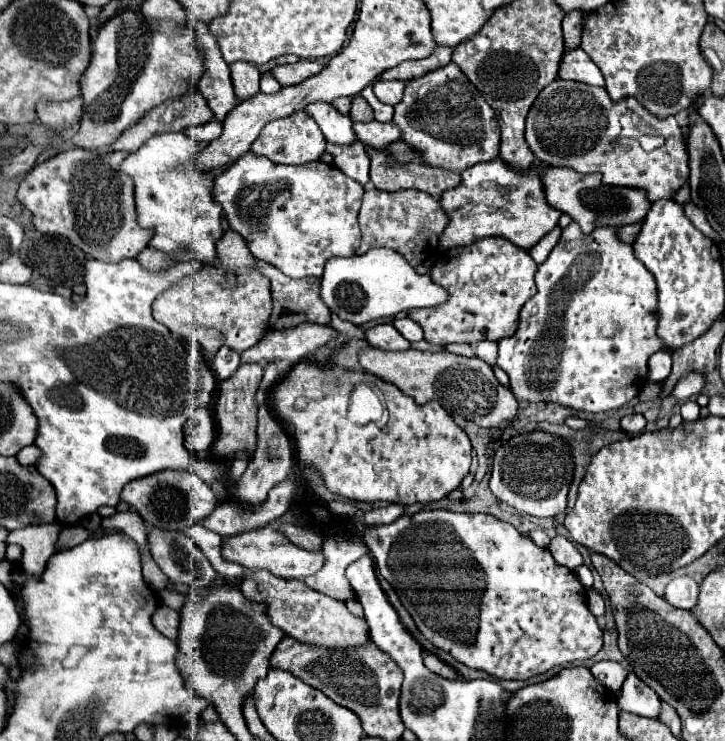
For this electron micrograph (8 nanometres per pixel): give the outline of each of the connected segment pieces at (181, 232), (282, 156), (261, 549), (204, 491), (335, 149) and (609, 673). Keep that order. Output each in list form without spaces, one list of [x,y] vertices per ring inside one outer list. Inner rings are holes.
[[[183,131],[163,133],[151,137],[119,167],[135,183],[137,223],[145,229],[153,229],[149,247],[165,253],[173,263],[193,259],[211,263],[215,259],[215,245],[223,237],[221,205],[211,193],[215,177],[191,165],[199,151],[197,141]]]
[[[297,111],[289,117],[283,117],[283,119],[277,119],[277,121],[271,121],[269,125],[265,125],[261,135],[251,145],[251,151],[255,155],[263,155],[263,157],[271,159],[273,163],[301,165],[301,163],[317,161],[321,157],[321,153],[325,151],[325,137],[323,137],[321,129],[317,127],[317,123],[305,111]]]
[[[271,525],[227,537],[221,545],[221,555],[225,557],[225,561],[239,563],[245,569],[253,569],[253,571],[265,569],[281,579],[305,579],[307,575],[317,573],[325,561],[321,553],[311,553],[311,551],[305,551],[305,549],[293,545],[281,531],[273,529]]]
[[[161,471],[153,477],[135,479],[125,485],[121,501],[137,511],[149,529],[157,527],[165,531],[185,531],[191,525],[201,523],[217,507],[215,493],[189,471]]]
[[[327,141],[327,153],[333,155],[333,163],[351,179],[359,181],[361,185],[369,183],[369,155],[365,151],[365,145],[361,141],[353,141],[353,145],[329,145]]]
[[[599,661],[591,667],[591,673],[601,685],[605,685],[607,689],[611,689],[615,693],[621,689],[621,685],[627,677],[627,669],[623,669],[623,665],[617,661]]]

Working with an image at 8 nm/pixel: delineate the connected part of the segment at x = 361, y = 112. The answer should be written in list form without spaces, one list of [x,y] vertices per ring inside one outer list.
[[[357,95],[357,97],[353,97],[353,105],[351,105],[349,117],[353,121],[373,121],[373,109],[369,107],[369,103],[361,95]]]

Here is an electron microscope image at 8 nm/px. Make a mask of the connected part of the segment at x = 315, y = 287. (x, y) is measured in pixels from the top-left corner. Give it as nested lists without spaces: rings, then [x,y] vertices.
[[[257,261],[257,267],[271,279],[271,295],[273,295],[273,315],[269,319],[271,329],[285,329],[285,327],[295,327],[303,321],[313,321],[313,323],[329,323],[329,309],[325,309],[325,303],[319,297],[319,283],[317,279],[289,279],[283,273],[279,273],[275,267]]]

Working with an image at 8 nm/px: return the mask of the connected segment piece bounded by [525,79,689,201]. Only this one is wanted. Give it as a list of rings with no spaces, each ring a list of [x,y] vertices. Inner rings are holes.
[[[555,79],[547,85],[527,115],[525,139],[531,147],[533,155],[545,165],[569,167],[585,173],[603,173],[607,185],[625,185],[625,187],[641,187],[647,191],[649,201],[673,199],[675,191],[687,181],[687,147],[683,139],[683,131],[677,125],[675,117],[655,119],[649,115],[651,125],[659,135],[665,137],[665,145],[653,151],[643,151],[641,147],[615,147],[613,139],[621,131],[619,117],[625,109],[631,109],[635,103],[635,111],[643,109],[633,97],[623,101],[611,101],[603,87],[593,87],[577,81]]]

